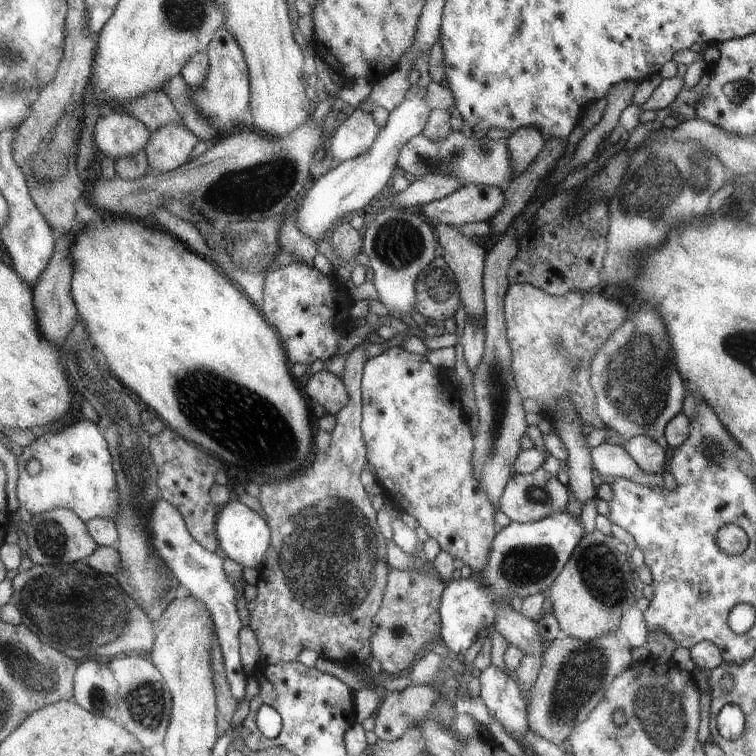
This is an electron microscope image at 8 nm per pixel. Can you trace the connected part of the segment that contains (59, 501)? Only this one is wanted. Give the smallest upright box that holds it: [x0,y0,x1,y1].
[17,416,118,523]

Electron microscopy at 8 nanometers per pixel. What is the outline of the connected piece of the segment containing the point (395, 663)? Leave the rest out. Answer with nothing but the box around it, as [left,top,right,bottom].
[370,570,444,674]

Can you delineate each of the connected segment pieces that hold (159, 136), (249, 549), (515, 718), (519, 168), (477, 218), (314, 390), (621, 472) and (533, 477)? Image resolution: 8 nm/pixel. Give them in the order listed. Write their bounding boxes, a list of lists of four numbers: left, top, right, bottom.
[[145,124,199,172],[216,502,271,569],[480,665,528,742],[506,126,548,173],[420,184,504,228],[303,370,349,415],[591,443,664,488],[499,466,568,523]]

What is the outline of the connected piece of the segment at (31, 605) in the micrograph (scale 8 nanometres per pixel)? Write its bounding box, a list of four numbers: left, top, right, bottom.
[11,561,155,661]

